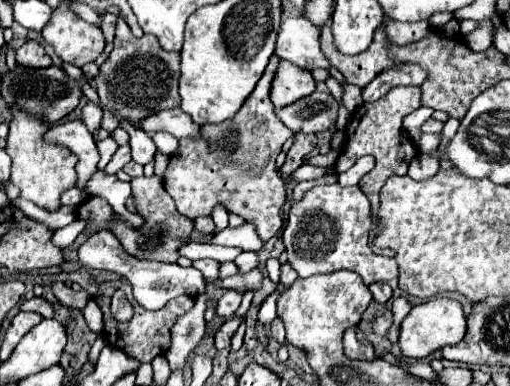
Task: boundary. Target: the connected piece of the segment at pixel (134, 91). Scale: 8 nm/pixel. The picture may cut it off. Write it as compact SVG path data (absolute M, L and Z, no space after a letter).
M119 17L117 33L113 41L113 51L109 59L99 67L95 77L95 89L103 103L103 121L101 127L113 133L119 123L125 119L135 129L141 129L141 121L153 113L175 109L181 105L179 99L179 77L181 77L181 57L179 53L169 53L161 49L157 37L143 35L137 39L129 25Z

